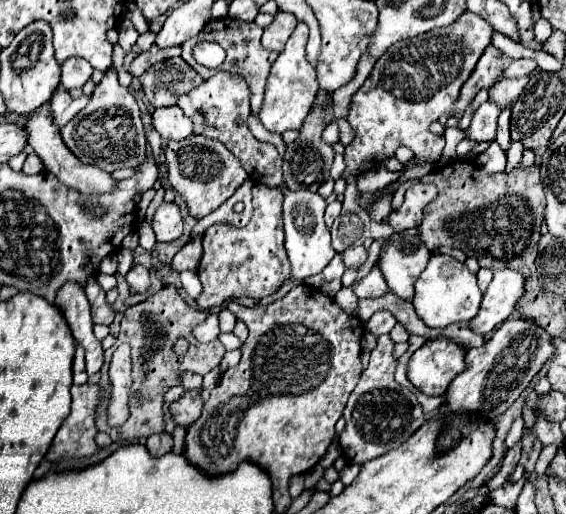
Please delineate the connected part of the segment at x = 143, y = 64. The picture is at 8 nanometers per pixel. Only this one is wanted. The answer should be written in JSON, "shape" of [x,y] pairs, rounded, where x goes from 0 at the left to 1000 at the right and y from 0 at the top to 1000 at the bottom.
{"shape":[[[269,88],[261,99],[247,103],[247,107],[233,119],[226,142],[230,142],[233,150],[247,150],[254,138],[261,138],[261,134],[265,134],[269,126],[276,126],[279,119],[290,119],[290,115],[300,115],[300,111],[314,111],[314,107],[318,107],[318,91],[276,95],[276,88]]]}

